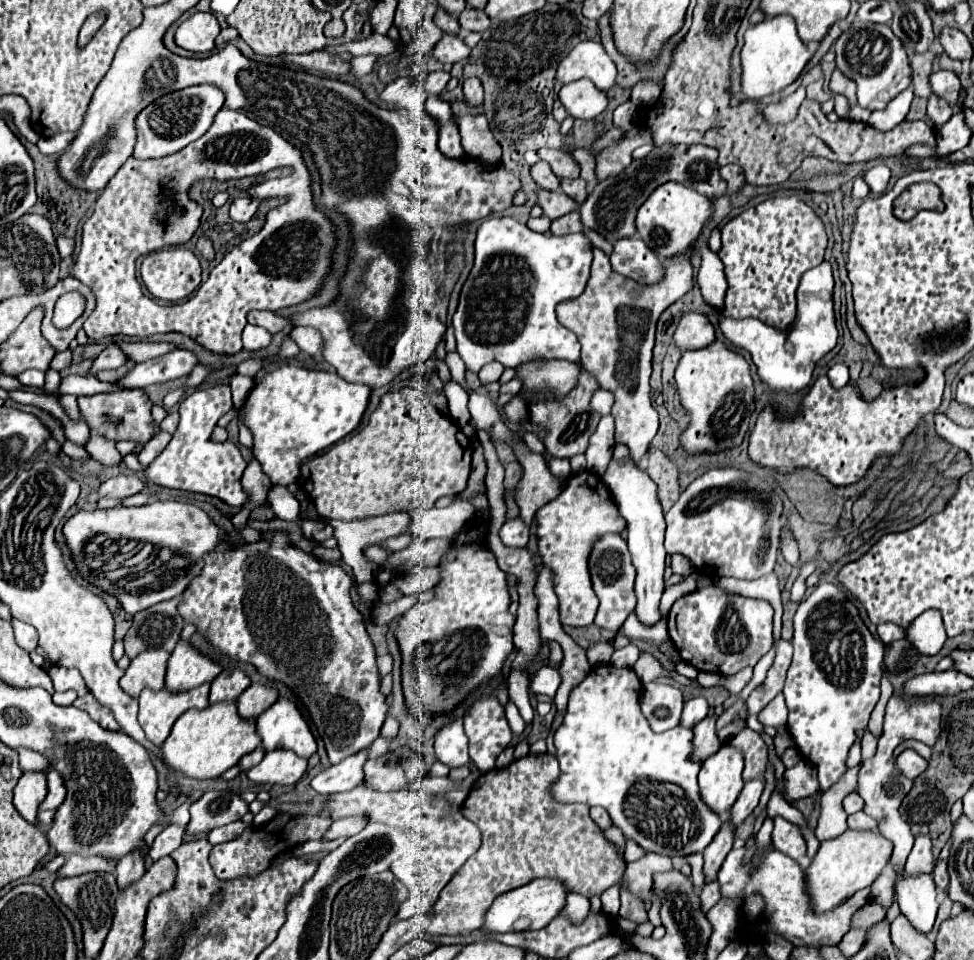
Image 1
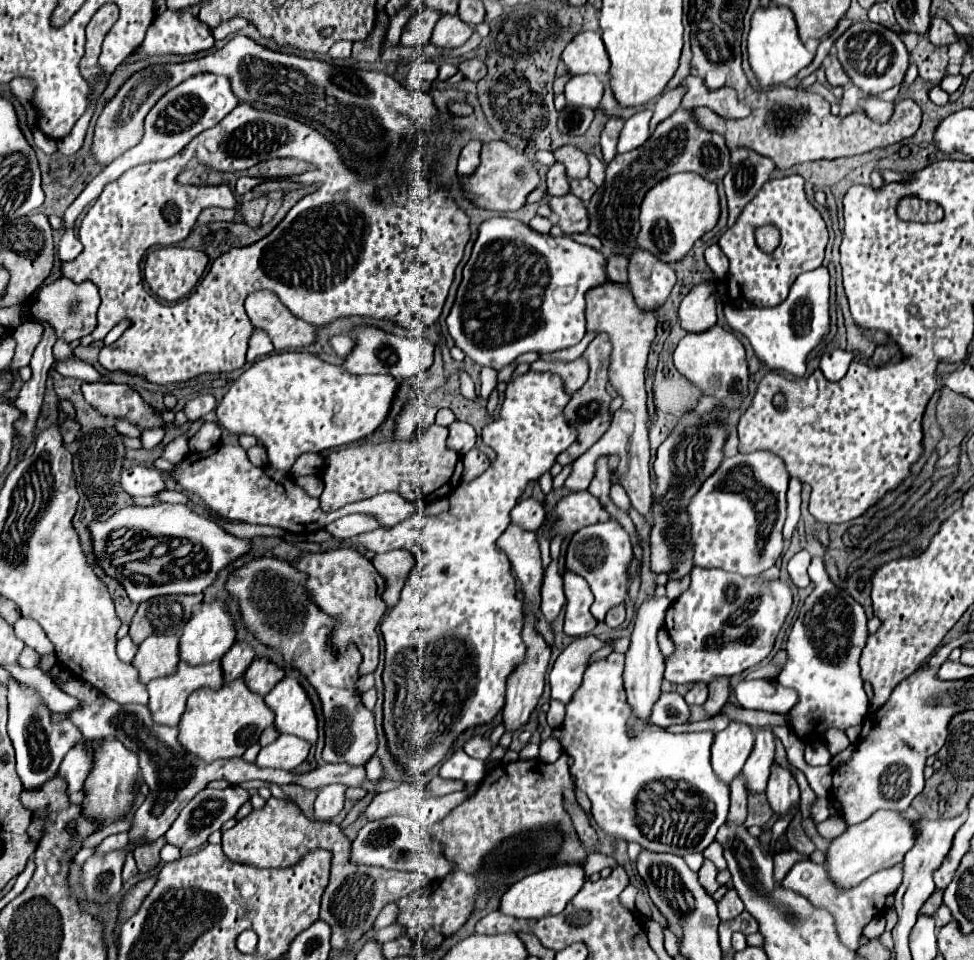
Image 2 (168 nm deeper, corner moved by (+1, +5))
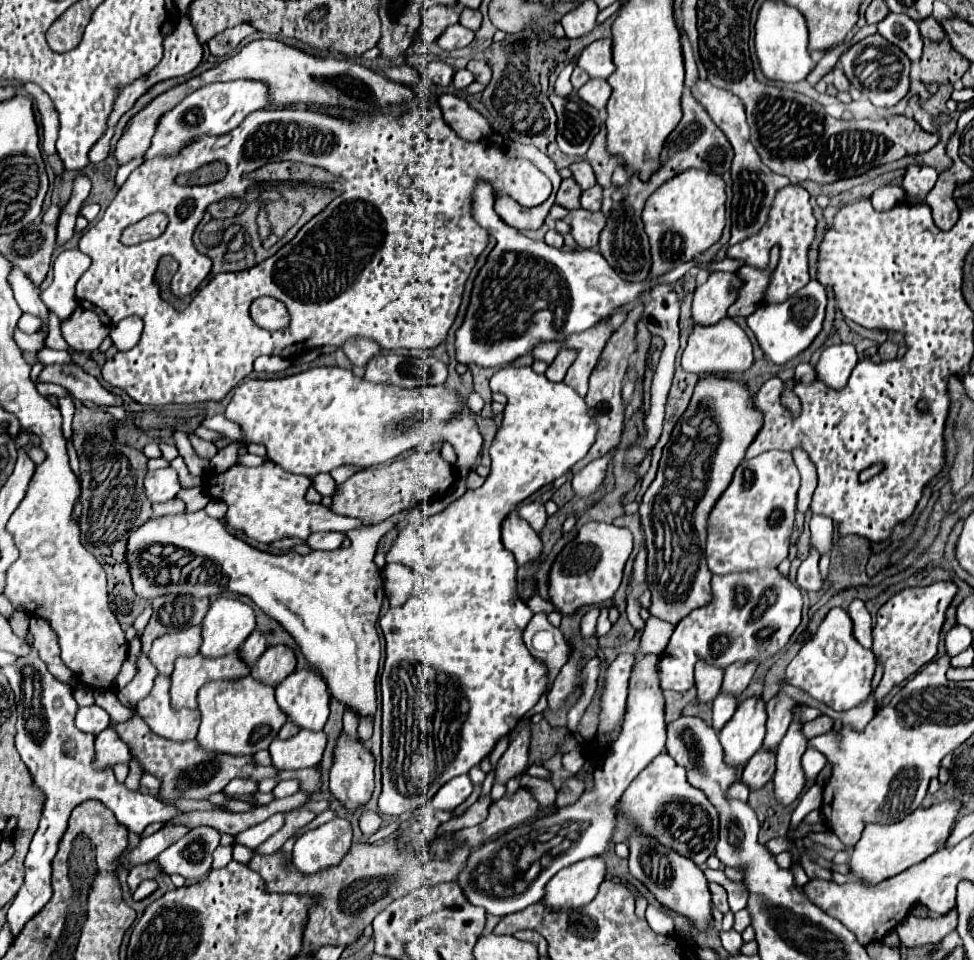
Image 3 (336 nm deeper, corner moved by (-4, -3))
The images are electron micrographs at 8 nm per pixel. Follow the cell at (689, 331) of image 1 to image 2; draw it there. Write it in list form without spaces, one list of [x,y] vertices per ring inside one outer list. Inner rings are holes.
[[[707,280],[697,286],[683,298],[679,308],[679,322],[685,332],[705,332],[717,322],[717,282]]]

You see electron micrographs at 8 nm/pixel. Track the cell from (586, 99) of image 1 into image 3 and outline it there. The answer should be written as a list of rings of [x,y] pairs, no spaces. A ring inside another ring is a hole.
[[[594,78],[588,80],[588,82],[578,90],[578,98],[584,100],[586,104],[594,106],[596,110],[602,110],[602,108],[606,106],[610,94],[612,94],[610,84],[608,84],[606,80],[594,80]]]

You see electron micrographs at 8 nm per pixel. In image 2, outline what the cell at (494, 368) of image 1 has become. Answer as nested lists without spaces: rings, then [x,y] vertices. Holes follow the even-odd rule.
[[[483,368],[483,372],[481,372],[481,398],[483,400],[489,400],[491,392],[495,390],[495,384],[497,384],[495,380],[497,380],[497,372],[491,368]]]

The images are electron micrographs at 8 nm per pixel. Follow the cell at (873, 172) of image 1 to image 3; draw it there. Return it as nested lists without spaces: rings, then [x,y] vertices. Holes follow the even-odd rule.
[[[908,166],[904,180],[902,180],[902,190],[906,192],[906,196],[912,198],[924,198],[936,184],[938,180],[938,172],[930,166]]]

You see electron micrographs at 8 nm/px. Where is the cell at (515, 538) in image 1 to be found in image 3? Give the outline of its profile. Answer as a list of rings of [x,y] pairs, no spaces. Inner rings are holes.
[[[524,502],[518,506],[518,514],[536,530],[536,532],[542,532],[542,528],[546,526],[546,520],[548,520],[548,514],[544,510],[542,504],[536,504],[536,502]]]

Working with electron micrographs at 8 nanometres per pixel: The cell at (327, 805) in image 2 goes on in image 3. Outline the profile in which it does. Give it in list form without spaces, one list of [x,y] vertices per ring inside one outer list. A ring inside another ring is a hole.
[[[332,818],[330,822],[306,830],[298,842],[294,844],[292,862],[298,866],[298,870],[304,870],[304,874],[318,872],[324,866],[338,864],[342,860],[342,854],[350,848],[352,842],[352,826],[346,818]]]

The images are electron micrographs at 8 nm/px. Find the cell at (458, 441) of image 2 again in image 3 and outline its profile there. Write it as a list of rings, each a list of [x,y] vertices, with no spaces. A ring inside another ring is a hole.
[[[310,368],[294,376],[272,378],[272,380],[250,378],[234,390],[228,410],[224,412],[228,420],[240,426],[242,442],[230,442],[222,450],[218,450],[218,454],[210,460],[210,464],[212,470],[224,472],[236,462],[238,450],[254,442],[254,444],[264,444],[268,450],[268,458],[278,466],[282,466],[286,472],[312,478],[320,472],[330,472],[332,468],[342,464],[356,464],[362,468],[384,464],[410,448],[422,446],[426,442],[430,446],[448,440],[456,452],[456,466],[472,468],[482,448],[482,436],[476,428],[476,422],[464,414],[462,414],[462,422],[460,420],[456,420],[454,424],[448,422],[450,414],[454,414],[460,406],[466,406],[464,400],[460,400],[460,396],[452,388],[442,384],[406,390],[398,386],[370,384],[362,378],[356,378],[350,370],[344,368]]]

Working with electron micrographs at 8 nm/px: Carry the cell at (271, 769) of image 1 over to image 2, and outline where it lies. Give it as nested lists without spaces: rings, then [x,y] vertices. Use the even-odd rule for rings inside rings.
[[[281,734],[275,742],[261,748],[257,756],[257,764],[261,768],[281,768],[281,770],[295,770],[309,754],[311,742],[297,738],[293,734]]]

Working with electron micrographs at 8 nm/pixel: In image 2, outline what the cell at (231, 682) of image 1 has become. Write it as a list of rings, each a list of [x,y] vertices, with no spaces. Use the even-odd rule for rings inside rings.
[[[247,642],[233,644],[233,648],[221,658],[221,666],[225,672],[225,684],[243,676],[249,664],[253,662],[253,656],[255,656],[255,650]]]

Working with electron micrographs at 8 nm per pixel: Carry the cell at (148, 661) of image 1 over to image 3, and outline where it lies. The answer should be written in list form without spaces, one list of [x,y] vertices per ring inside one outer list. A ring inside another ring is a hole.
[[[192,626],[156,638],[148,652],[148,658],[156,666],[158,674],[170,676],[174,670],[174,660],[178,656],[196,656],[198,646],[200,646],[200,626]]]

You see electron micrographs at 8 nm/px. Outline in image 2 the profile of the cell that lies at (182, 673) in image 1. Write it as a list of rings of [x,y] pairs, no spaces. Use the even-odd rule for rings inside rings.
[[[221,600],[203,602],[201,608],[193,614],[193,618],[183,628],[183,636],[179,642],[181,660],[189,664],[207,664],[213,660],[221,660],[223,654],[233,646],[233,642],[235,642],[235,626],[231,614],[227,612],[227,606]]]

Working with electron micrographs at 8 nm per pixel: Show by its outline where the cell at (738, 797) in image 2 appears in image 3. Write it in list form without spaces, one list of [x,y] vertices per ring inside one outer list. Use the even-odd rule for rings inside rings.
[[[758,750],[758,754],[754,754],[754,758],[750,758],[750,762],[744,766],[742,772],[742,782],[750,788],[750,790],[760,790],[766,786],[766,782],[770,782],[772,774],[774,774],[774,754],[766,754],[766,750]]]

